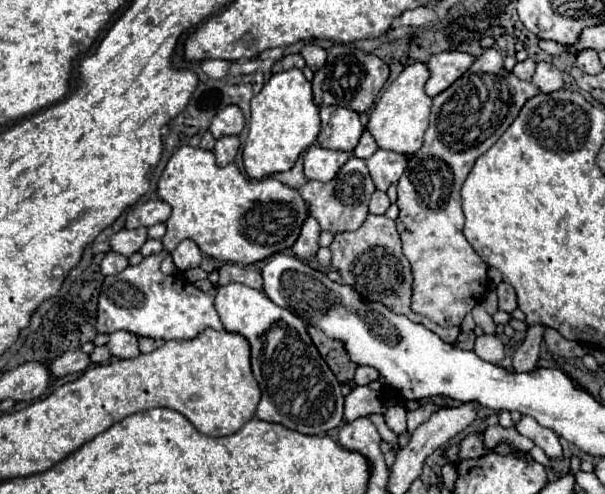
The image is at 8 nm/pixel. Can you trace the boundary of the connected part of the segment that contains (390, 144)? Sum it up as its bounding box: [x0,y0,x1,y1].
[366,63,432,157]

